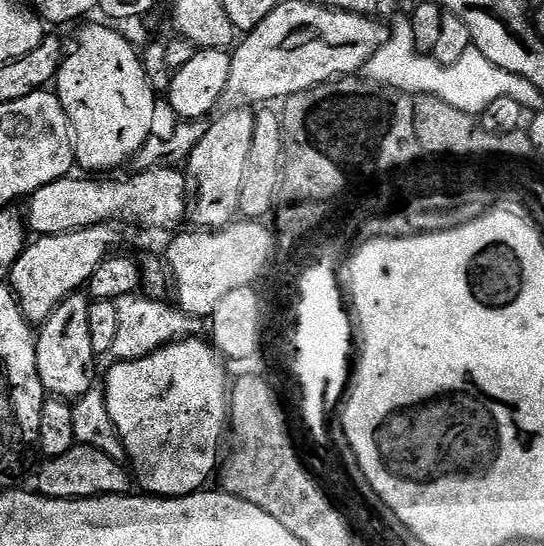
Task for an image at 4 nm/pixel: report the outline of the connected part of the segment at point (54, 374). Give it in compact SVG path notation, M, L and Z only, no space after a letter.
M83 292L70 294L56 310L48 316L46 322L38 327L35 340L35 355L37 356L37 372L41 376L41 384L48 395L64 400L74 400L85 396L93 388L91 382L95 378L95 362L97 356L93 352L93 344L89 337L89 308L91 302Z

